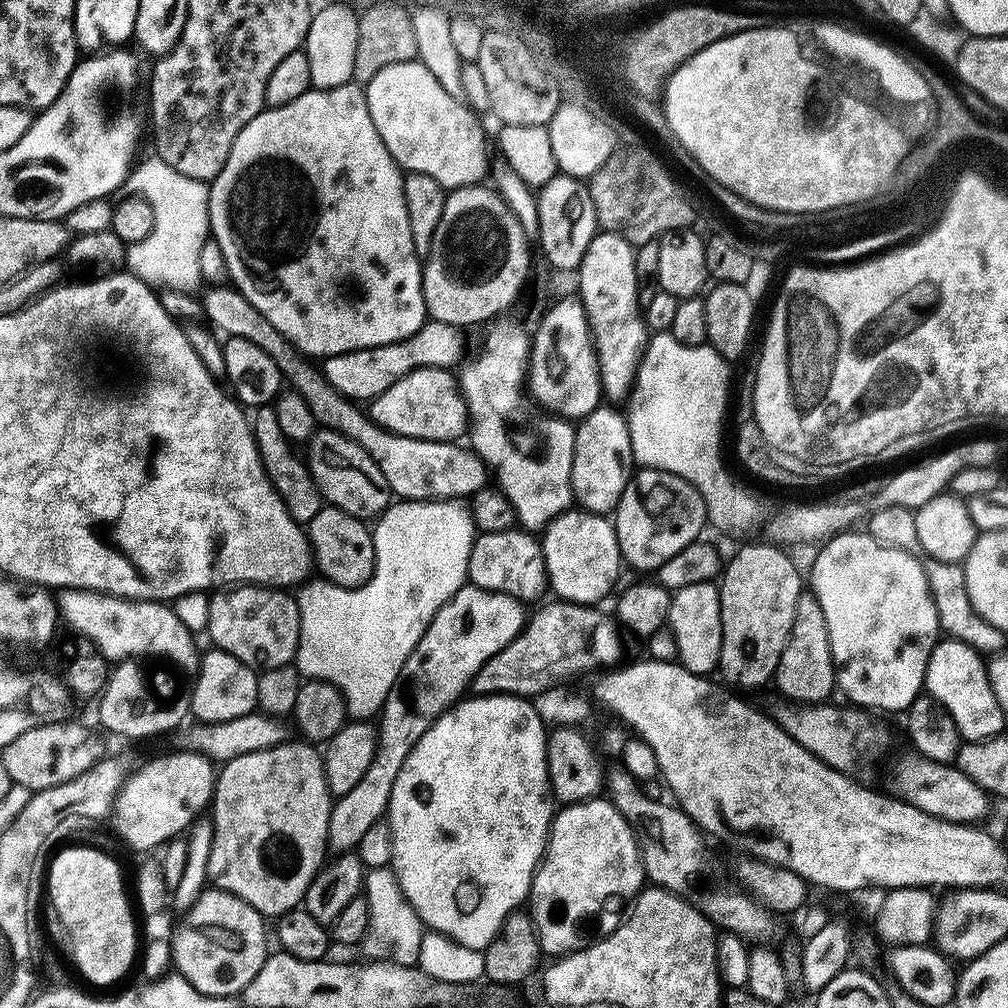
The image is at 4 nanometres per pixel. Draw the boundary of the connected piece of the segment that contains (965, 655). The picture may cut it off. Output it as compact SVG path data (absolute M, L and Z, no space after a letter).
M944 638L933 648L924 675L924 688L951 714L956 729L965 741L989 740L1005 731L1006 718L988 681L985 657L961 640Z

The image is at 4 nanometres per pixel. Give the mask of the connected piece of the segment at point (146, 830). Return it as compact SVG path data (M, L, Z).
M179 751L152 760L137 772L135 769L120 785L120 791L112 802L110 821L117 834L134 851L144 852L140 854L151 853L156 847L159 849L169 840L177 839L191 825L197 813L207 809L213 799L218 775L213 761L199 752Z

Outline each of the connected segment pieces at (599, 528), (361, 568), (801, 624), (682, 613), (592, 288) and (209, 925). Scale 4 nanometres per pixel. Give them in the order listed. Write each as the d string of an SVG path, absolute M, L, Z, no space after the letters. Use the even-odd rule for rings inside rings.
M569 510L556 517L542 532L544 561L548 566L548 584L559 599L585 606L595 605L612 588L622 569L620 547L613 521L607 515Z
M324 506L318 514L314 514L314 518L306 526L315 571L320 571L317 573L328 583L336 584L339 588L361 588L372 577L372 571L376 569L376 551L372 541L372 532L364 524L367 523L361 517L351 516L341 508Z
M801 594L798 598L798 606L794 614L794 626L790 630L790 638L786 642L786 650L782 650L782 658L776 667L774 684L780 687L784 696L789 696L789 701L799 702L804 706L815 706L829 699L832 688L837 687L836 666L832 662L832 647L830 646L830 634L826 626L826 614L822 614L822 606L815 594Z
M715 583L695 584L677 588L672 592L672 605L668 611L667 626L677 640L679 663L686 670L699 676L708 676L717 671L722 646L722 610L720 590Z
M597 231L578 269L580 293L578 299L588 316L588 326L594 337L596 365L600 369L600 386L605 397L620 400L634 387L636 372L648 347L650 329L642 315L642 296L636 274L636 253L633 245L616 232Z
M205 887L183 913L170 935L171 963L199 992L207 996L233 998L256 979L270 949L265 941L265 917L254 906L232 892Z

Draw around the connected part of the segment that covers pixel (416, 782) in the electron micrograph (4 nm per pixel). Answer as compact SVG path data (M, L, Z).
M507 694L473 695L472 700L468 699L461 699L447 712L442 713L410 750L402 770L398 770L398 778L394 778L394 790L388 799L386 823L390 837L390 869L396 876L401 894L408 901L409 908L416 911L416 917L421 924L425 929L456 940L462 946L484 950L499 934L508 916L521 907L523 900L525 903L529 899L532 878L536 875L536 869L546 851L548 833L554 819L554 807L552 808L553 801L550 799L548 787L548 736L545 721L541 720L537 705L532 705L531 699Z

